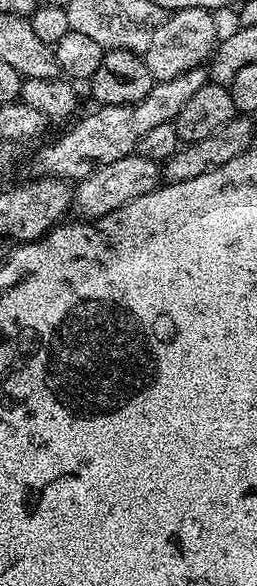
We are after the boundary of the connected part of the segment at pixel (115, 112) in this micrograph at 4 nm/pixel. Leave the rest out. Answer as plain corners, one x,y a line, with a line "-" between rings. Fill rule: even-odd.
204,66
196,67
187,73
179,73
179,77
171,77
171,81
154,82
151,93
147,93
143,101
132,105
98,106
90,115
82,114
70,131
63,132
38,153
37,167
41,170
38,172
45,177
76,181
87,177
99,165
108,165
111,161
119,161
119,157
134,154
147,132
158,125
173,123
179,109
183,109
187,100
209,80
208,70

